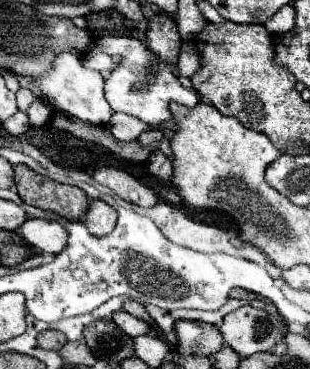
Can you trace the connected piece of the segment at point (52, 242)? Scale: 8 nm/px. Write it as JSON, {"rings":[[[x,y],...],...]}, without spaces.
{"rings":[[[28,220],[18,228],[18,234],[32,246],[46,254],[60,254],[68,244],[68,232],[60,222],[50,220]]]}

